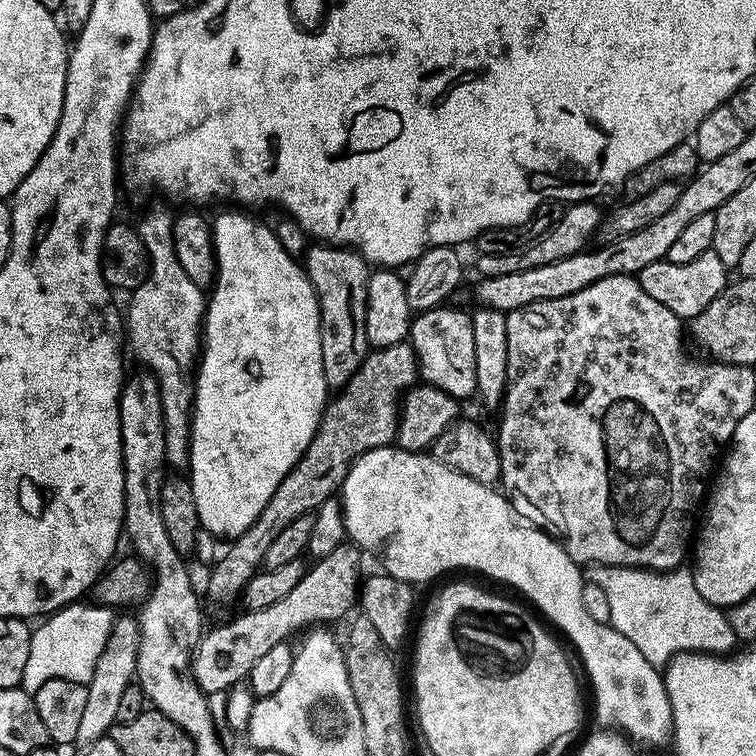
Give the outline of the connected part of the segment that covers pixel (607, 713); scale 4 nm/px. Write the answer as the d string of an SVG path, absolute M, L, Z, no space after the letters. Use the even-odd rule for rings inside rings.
M385 446L370 450L354 461L338 489L338 499L344 509L347 539L357 549L365 548L373 552L387 575L419 586L451 568L473 568L517 588L526 599L533 600L540 607L539 615L553 629L561 628L568 635L569 642L580 651L580 660L588 671L588 680L596 695L596 716L604 723L601 725L619 730L637 745L649 744L656 748L671 741L672 707L664 689L664 677L657 665L646 662L638 646L618 634L616 628L594 622L594 618L586 614L586 606L582 602L586 580L580 577L581 565L570 559L560 541L552 539L536 525L529 524L526 518L517 516L503 491L474 482L474 478L466 478L466 474L447 468L430 454L407 452L399 446Z

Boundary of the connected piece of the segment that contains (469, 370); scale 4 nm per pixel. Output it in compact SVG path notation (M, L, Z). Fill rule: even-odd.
M441 306L419 313L413 319L410 343L416 355L418 376L423 383L450 394L457 402L476 396L474 374L474 326L472 317L460 308Z

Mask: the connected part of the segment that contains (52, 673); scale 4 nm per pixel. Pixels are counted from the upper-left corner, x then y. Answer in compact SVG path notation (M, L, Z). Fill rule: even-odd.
M73 602L59 612L53 612L43 621L40 629L32 632L30 658L26 658L26 670L19 687L33 694L42 682L62 678L79 684L87 684L94 674L94 666L106 646L112 629L114 612L95 602Z

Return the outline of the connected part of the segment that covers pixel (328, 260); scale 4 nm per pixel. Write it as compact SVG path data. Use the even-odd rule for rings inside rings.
M316 242L309 247L302 257L302 268L308 273L310 282L316 291L316 301L320 307L320 337L322 338L322 370L326 374L329 389L339 390L362 366L367 358L370 345L366 338L366 286L370 265L359 252L337 246Z

